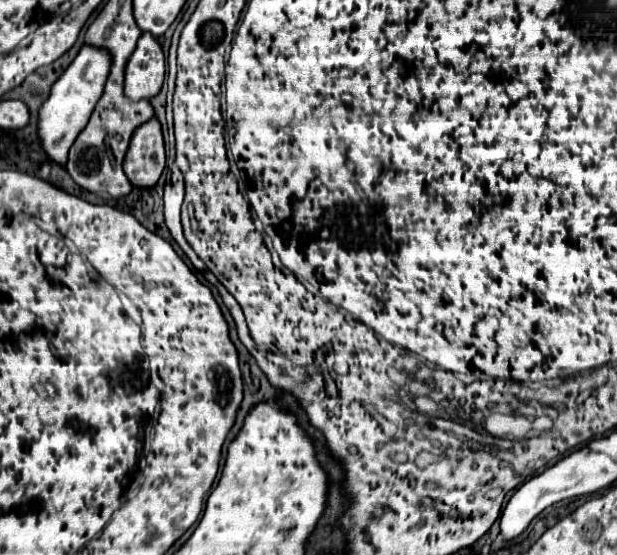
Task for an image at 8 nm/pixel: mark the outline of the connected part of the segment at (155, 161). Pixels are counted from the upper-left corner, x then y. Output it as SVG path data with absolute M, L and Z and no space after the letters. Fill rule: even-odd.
M152 117L150 121L136 127L124 157L124 171L132 185L152 187L162 175L164 163L166 155L160 121Z

